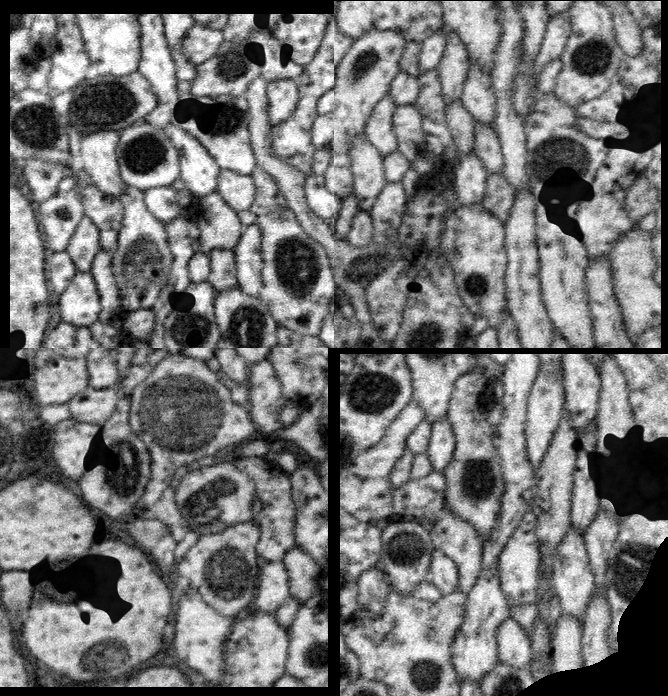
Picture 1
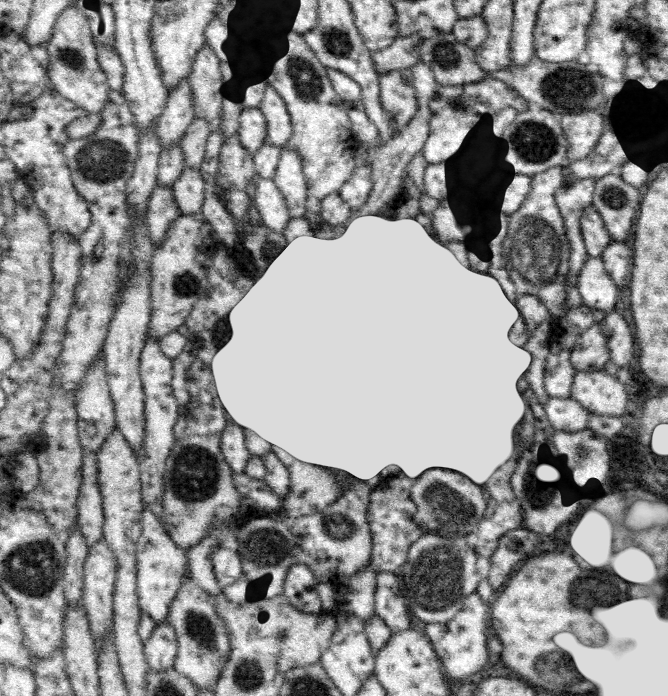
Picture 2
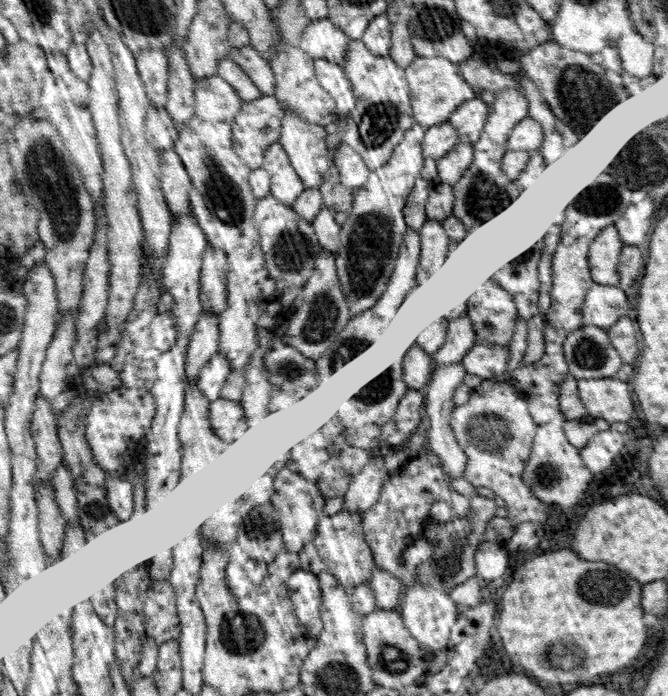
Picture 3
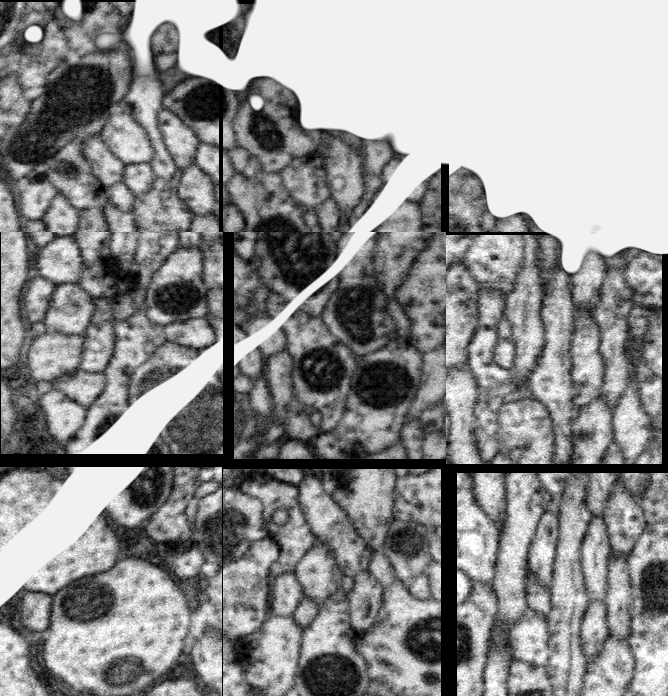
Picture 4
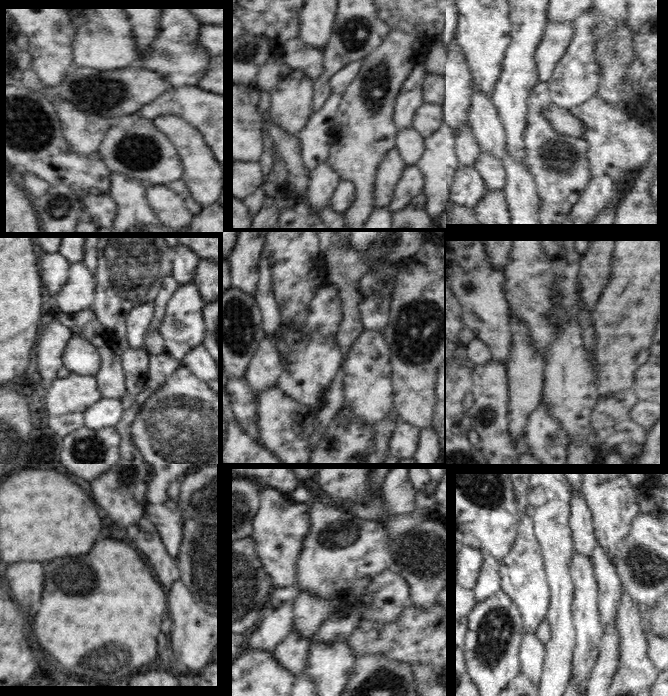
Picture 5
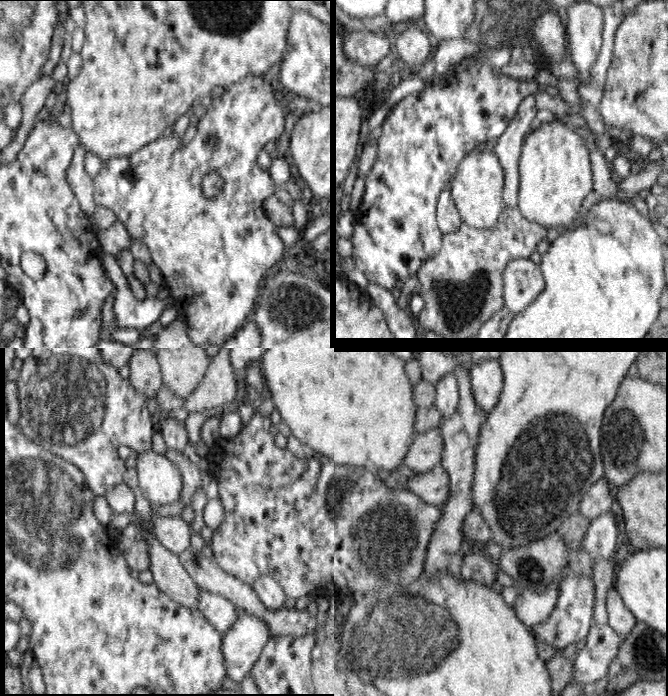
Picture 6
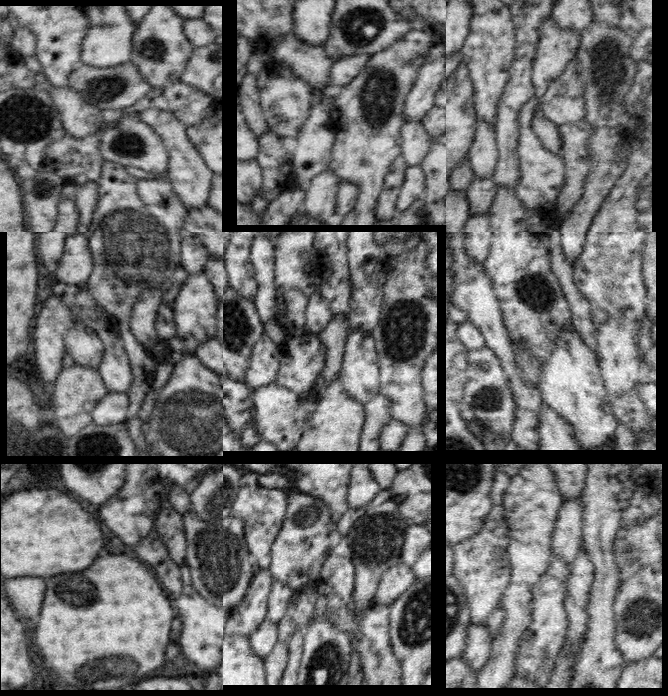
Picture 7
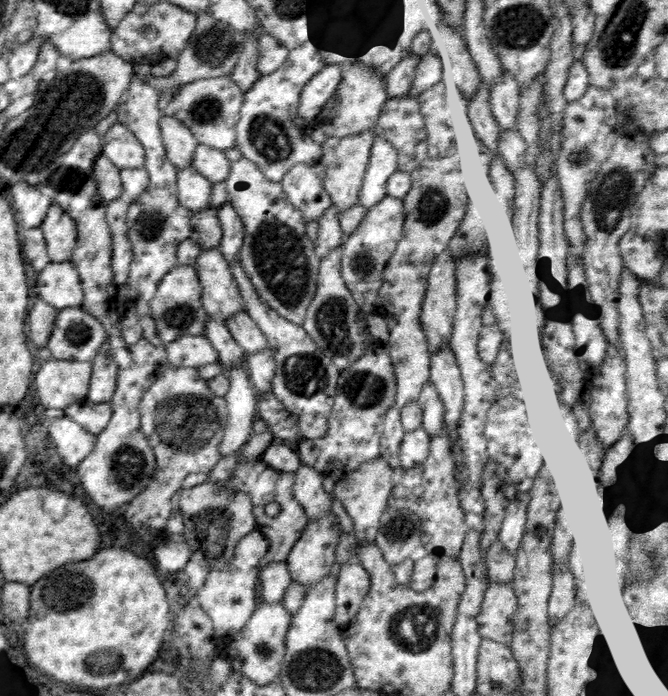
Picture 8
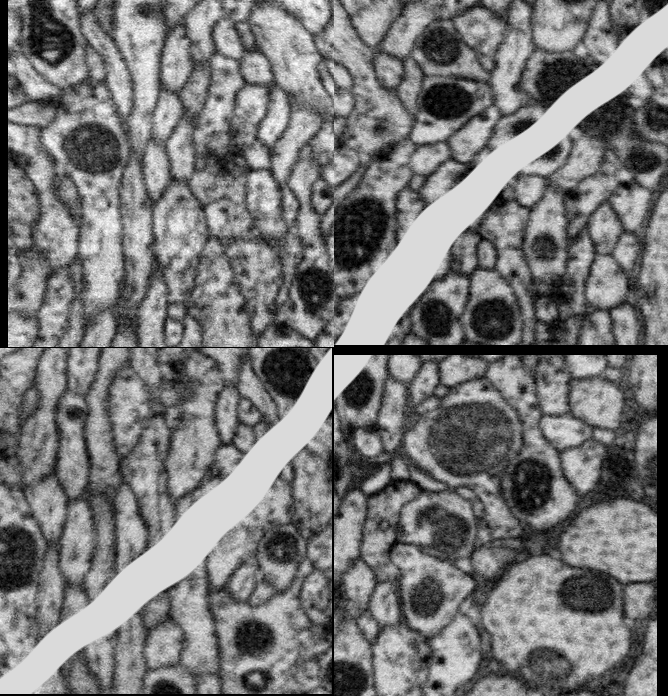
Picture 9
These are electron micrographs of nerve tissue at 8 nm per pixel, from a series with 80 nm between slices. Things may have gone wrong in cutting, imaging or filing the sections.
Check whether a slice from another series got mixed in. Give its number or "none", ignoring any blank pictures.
6

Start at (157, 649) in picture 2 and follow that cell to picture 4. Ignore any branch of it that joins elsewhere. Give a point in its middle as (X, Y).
(529, 637)

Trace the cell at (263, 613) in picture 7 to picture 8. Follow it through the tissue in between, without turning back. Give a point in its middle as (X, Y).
(276, 581)

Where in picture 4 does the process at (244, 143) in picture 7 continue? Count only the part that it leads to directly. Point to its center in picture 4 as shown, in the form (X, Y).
(208, 104)

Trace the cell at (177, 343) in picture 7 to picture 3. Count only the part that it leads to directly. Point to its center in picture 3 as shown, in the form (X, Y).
(490, 310)

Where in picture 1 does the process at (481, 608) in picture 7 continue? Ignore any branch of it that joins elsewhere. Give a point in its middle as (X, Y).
(520, 564)

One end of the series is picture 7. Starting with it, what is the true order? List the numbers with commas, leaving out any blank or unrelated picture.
7, 5, 2, 1, 9, 4, 8, 3

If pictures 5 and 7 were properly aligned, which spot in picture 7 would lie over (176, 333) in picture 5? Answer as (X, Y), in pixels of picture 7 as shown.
(187, 321)

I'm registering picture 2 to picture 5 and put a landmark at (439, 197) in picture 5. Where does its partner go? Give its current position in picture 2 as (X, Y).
(239, 209)

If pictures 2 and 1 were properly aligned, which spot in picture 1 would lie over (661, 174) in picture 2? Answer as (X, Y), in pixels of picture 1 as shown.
(16, 188)

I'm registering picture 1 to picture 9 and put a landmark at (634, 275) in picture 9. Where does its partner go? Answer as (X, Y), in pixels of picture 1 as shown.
(53, 291)

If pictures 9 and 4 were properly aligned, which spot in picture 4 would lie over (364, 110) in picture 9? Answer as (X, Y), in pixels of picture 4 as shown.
(282, 117)

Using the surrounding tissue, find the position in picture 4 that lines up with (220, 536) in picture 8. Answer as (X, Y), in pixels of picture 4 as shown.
(231, 543)

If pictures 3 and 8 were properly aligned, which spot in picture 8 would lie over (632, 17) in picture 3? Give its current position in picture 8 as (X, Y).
(27, 22)

